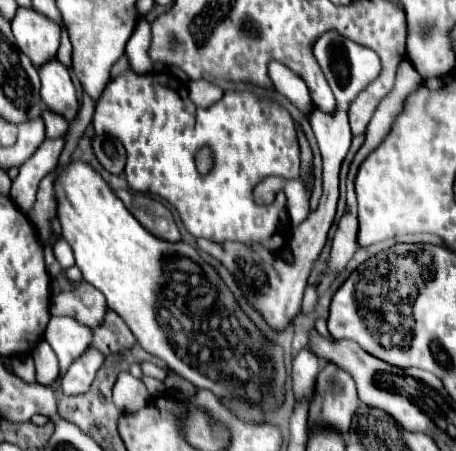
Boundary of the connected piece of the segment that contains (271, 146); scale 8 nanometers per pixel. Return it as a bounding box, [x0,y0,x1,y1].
[93,69,299,251]

